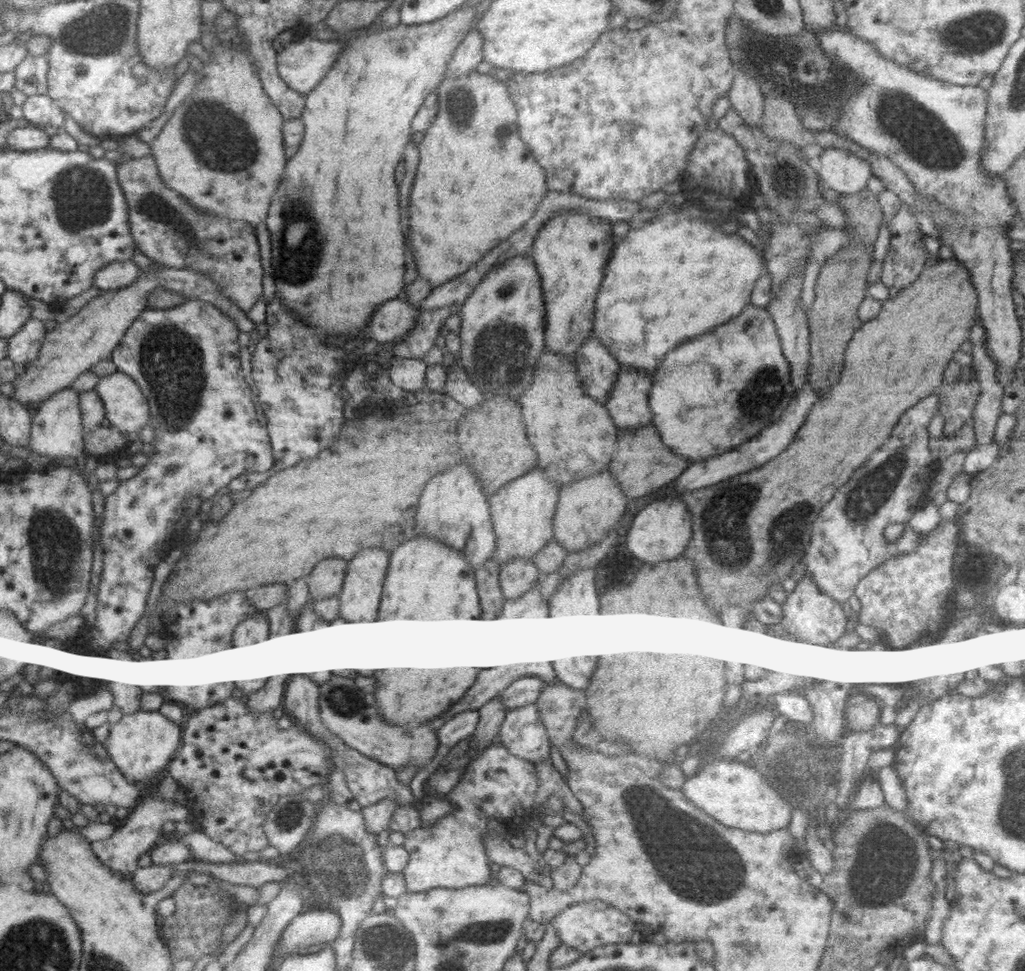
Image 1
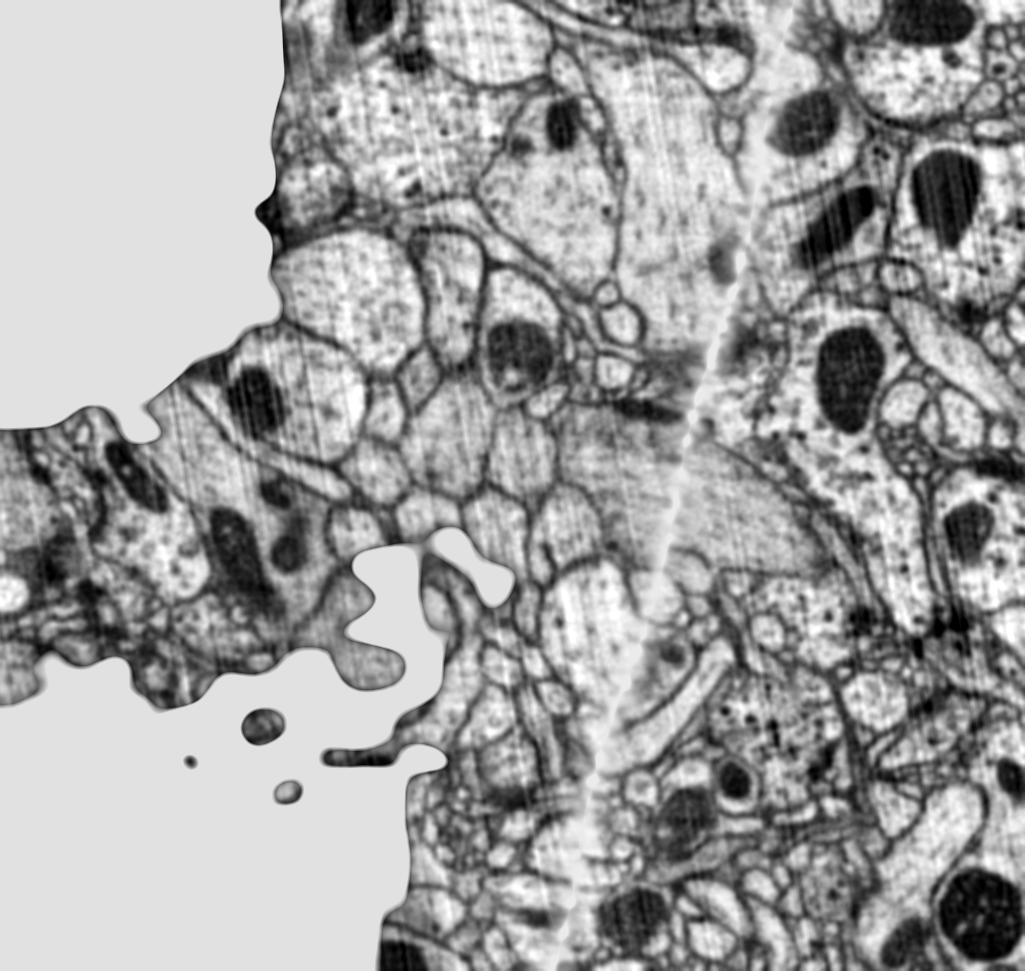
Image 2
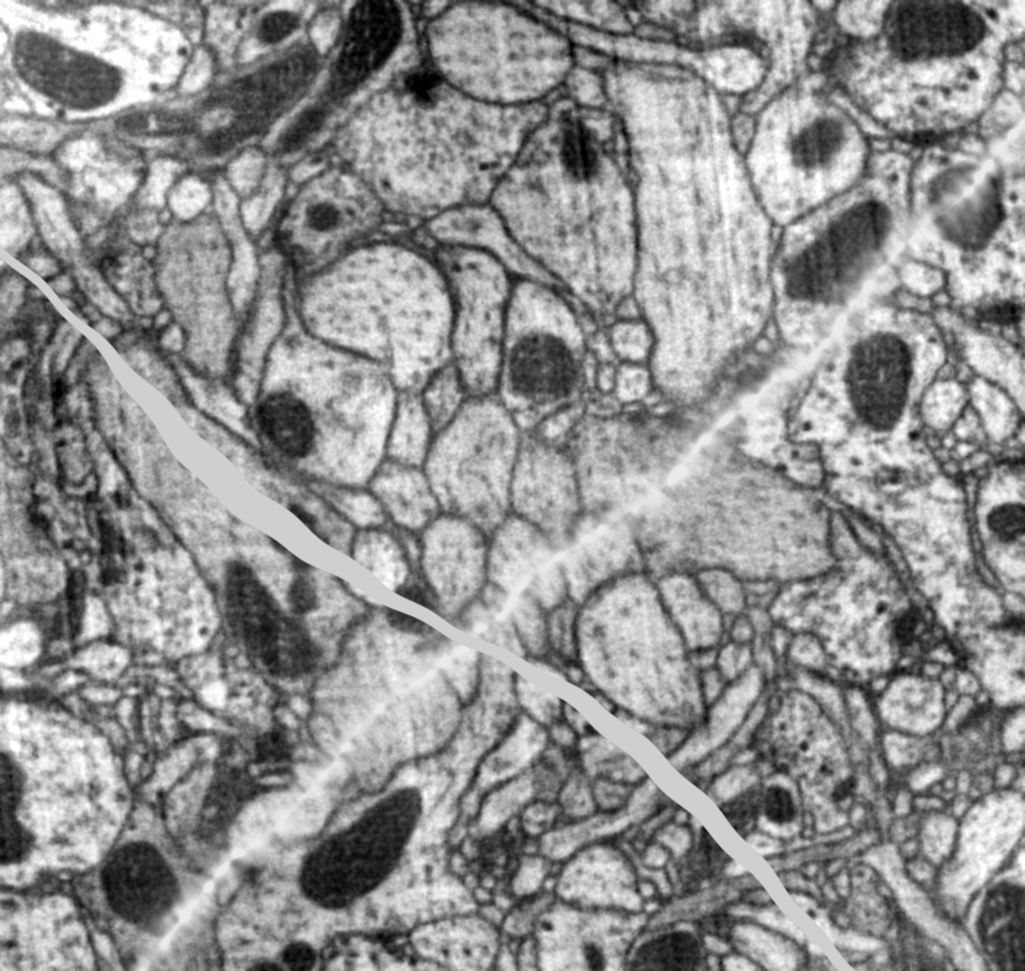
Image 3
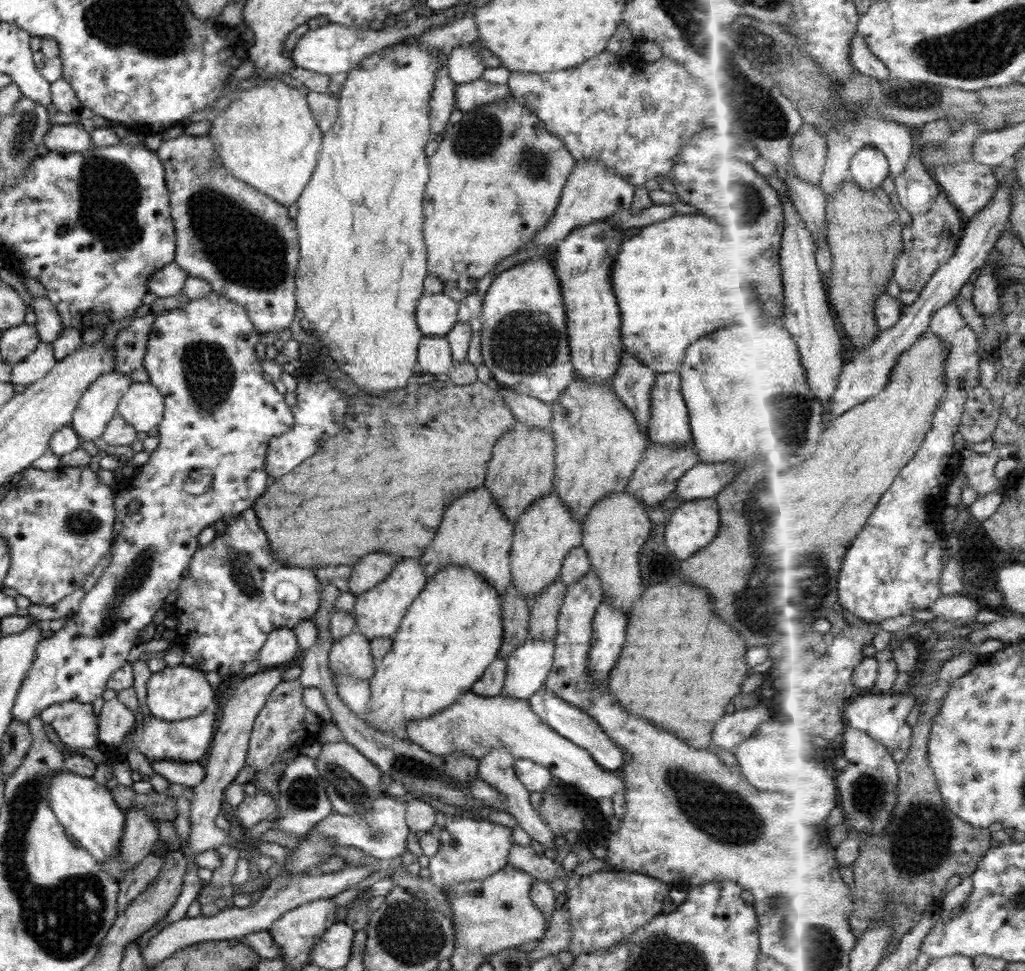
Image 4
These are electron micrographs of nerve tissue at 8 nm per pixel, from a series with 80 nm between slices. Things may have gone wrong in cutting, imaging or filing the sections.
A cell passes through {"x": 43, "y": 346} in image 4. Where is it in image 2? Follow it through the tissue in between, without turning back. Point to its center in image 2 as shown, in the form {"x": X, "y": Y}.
{"x": 1024, "y": 377}

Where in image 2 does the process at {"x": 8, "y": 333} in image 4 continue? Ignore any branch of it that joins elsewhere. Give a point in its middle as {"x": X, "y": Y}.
{"x": 1023, "y": 331}

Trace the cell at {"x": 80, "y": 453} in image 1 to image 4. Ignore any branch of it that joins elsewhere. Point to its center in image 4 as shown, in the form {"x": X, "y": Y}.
{"x": 98, "y": 404}

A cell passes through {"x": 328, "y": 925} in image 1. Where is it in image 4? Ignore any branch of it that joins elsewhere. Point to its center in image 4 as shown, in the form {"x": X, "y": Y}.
{"x": 295, "y": 933}

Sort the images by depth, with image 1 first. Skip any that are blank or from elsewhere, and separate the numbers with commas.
1, 2, 3, 4

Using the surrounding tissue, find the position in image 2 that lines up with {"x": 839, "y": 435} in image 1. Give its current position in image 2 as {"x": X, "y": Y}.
{"x": 179, "y": 435}

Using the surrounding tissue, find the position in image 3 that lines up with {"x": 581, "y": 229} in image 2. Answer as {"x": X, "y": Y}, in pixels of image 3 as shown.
{"x": 597, "y": 241}

